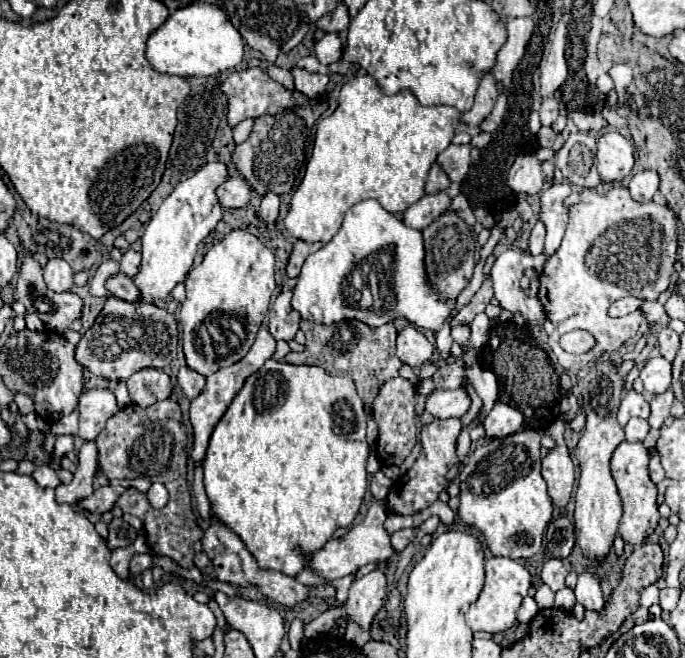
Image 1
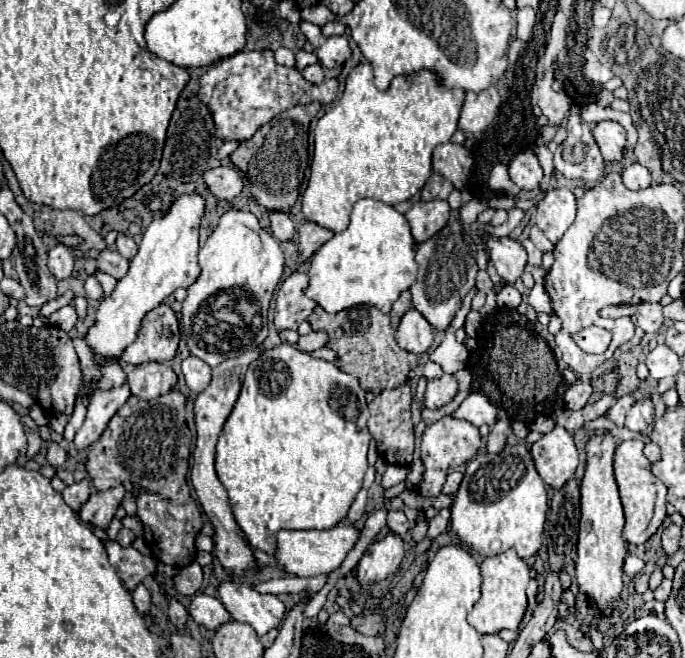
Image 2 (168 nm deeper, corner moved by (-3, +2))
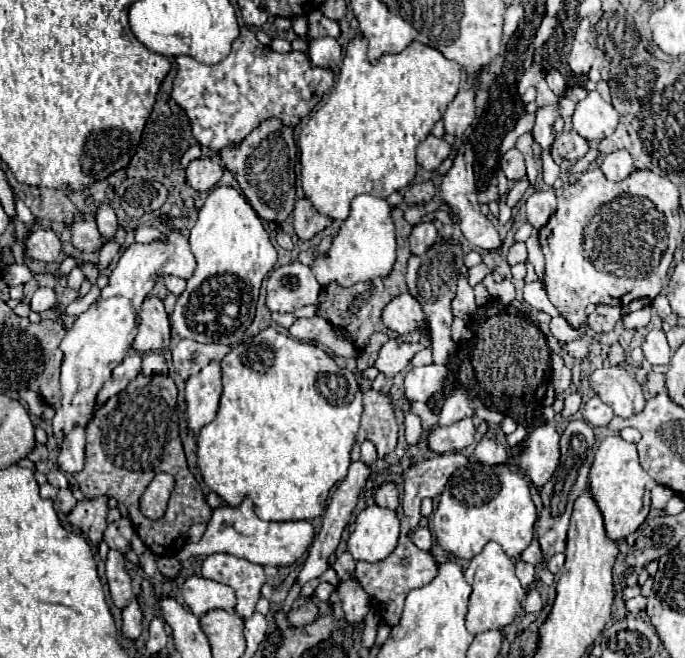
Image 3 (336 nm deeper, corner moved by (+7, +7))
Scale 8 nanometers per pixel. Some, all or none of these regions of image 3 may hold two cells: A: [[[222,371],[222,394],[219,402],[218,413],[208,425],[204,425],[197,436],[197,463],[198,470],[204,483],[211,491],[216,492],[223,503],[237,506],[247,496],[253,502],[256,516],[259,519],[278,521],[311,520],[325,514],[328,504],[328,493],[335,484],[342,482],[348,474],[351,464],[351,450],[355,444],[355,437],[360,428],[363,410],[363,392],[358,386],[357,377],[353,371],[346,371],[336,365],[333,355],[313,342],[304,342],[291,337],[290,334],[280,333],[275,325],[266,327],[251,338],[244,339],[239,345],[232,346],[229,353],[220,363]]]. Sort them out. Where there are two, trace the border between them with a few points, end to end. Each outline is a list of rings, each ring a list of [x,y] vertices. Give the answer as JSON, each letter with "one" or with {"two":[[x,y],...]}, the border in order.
{"A":"one"}

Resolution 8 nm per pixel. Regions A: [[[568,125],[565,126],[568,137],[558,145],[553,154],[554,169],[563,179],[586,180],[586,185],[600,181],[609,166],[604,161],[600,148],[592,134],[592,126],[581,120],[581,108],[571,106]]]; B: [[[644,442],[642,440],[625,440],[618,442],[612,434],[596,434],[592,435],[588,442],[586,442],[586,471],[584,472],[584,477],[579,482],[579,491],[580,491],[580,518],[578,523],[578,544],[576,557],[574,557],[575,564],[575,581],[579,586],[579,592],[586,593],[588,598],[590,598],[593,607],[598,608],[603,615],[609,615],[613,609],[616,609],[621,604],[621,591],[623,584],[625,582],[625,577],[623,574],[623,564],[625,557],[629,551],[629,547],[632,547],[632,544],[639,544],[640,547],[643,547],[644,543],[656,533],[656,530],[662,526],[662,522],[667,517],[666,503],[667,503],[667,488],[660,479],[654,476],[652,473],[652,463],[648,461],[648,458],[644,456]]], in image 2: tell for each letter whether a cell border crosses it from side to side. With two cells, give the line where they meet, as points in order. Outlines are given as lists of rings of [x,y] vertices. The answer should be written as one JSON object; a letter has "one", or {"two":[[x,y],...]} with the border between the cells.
{"A":"one","B":{"two":[[619,442],[612,456],[612,468],[623,508],[624,524],[622,536],[629,546]]}}

